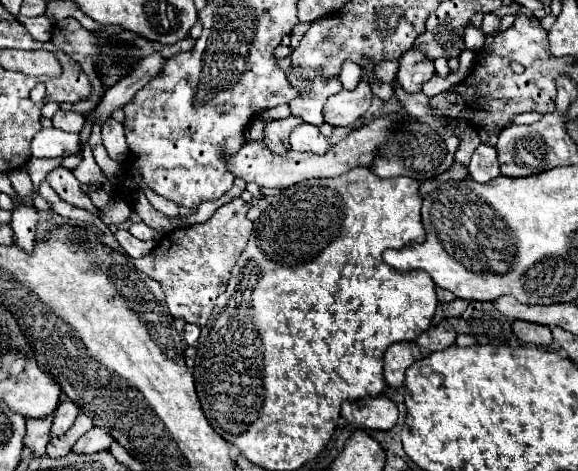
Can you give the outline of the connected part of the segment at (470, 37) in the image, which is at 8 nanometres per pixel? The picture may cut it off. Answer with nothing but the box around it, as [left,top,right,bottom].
[464,24,484,52]

